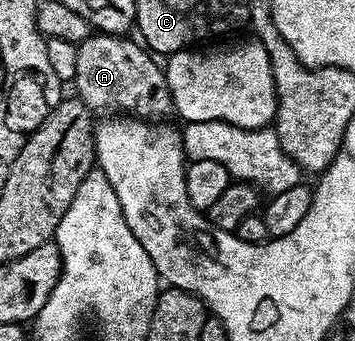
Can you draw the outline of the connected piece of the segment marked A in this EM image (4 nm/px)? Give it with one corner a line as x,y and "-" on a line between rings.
91,34
76,50
76,74
73,87
78,87
77,95
83,104
107,104
110,108
119,108
119,113
129,114
131,117
147,122
162,122
166,115
174,112
172,94
168,90
166,73
161,63
157,64
155,57
137,39
130,40
126,36
108,36
105,34

